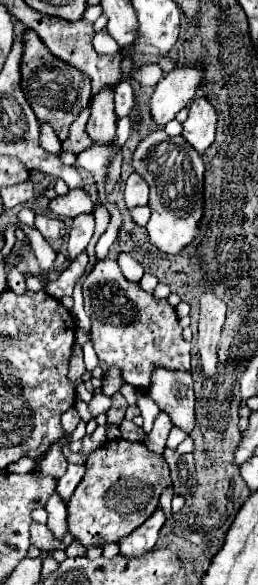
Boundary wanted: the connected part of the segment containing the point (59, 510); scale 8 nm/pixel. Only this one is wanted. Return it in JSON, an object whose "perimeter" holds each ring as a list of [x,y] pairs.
{"perimeter":[[[52,492],[52,496],[46,502],[46,510],[48,510],[48,522],[46,522],[48,530],[52,532],[52,536],[56,540],[62,540],[66,534],[66,504],[64,504],[64,500],[56,492]]]}

